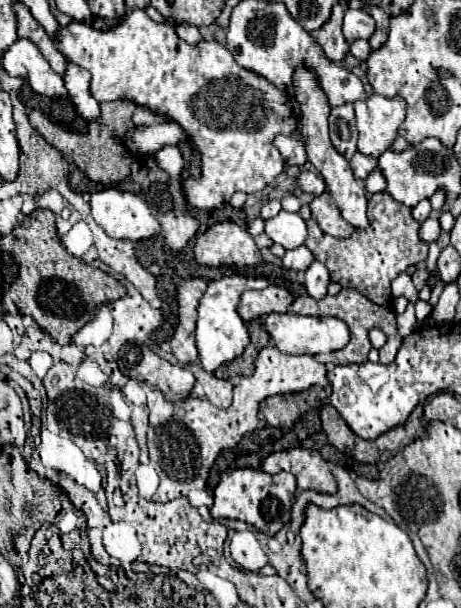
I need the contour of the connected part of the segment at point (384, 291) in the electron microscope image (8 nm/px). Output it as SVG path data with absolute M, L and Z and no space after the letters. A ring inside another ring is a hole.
M376 193L368 201L368 229L356 229L348 239L338 239L324 233L314 219L308 219L308 239L306 247L312 251L316 261L322 261L328 271L330 279L340 283L342 287L354 287L372 303L390 307L394 303L392 295L392 281L406 271L410 265L416 265L426 259L428 243L420 239L418 229L420 223L412 217L412 211L404 205L398 205L388 193Z

